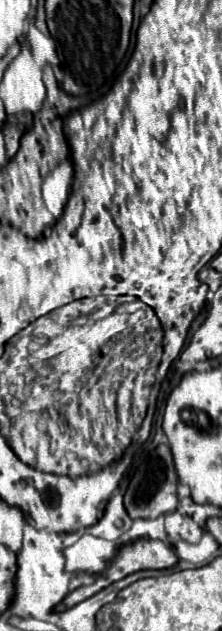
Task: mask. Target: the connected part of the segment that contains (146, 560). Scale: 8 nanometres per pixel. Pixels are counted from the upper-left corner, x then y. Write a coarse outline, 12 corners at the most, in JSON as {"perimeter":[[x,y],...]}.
{"perimeter":[[160,540],[120,548],[94,584],[72,590],[56,610],[94,596],[140,570],[168,570],[178,556]]}

